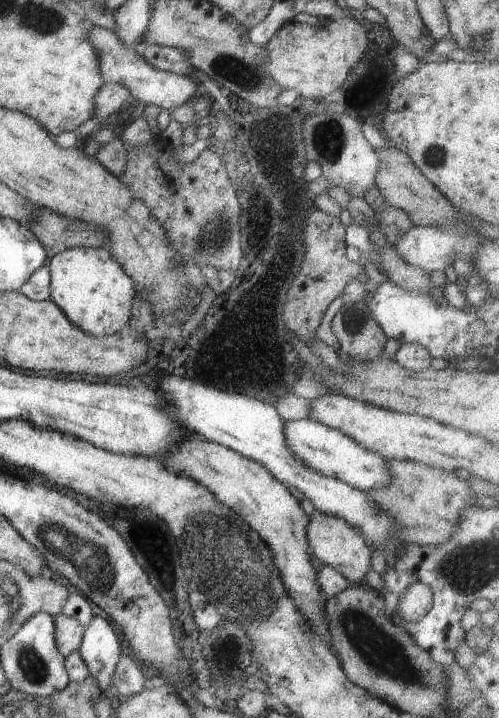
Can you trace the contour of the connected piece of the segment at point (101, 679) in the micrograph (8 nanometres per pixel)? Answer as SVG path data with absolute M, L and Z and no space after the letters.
M94 616L84 630L78 650L99 688L106 691L122 657L120 638L114 626L106 618Z

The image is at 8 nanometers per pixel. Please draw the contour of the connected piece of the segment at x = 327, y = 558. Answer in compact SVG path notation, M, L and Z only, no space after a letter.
M315 510L315 514L309 517L307 525L307 538L312 557L340 572L352 585L366 584L365 578L372 570L371 549L366 545L362 534L354 529L348 522L336 516L326 515Z

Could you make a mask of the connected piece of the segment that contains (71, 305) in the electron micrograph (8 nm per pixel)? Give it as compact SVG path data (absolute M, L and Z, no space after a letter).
M70 248L58 252L48 262L51 275L50 301L82 331L90 335L112 335L122 331L130 321L135 287L107 249Z

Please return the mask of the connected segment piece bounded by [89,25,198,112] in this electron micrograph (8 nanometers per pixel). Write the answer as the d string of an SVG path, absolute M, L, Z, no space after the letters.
M94 25L89 29L90 43L99 55L99 73L105 83L119 83L130 90L131 96L145 105L153 104L161 109L174 111L196 97L197 84L191 77L160 71L153 68L134 47L124 45L114 31Z

